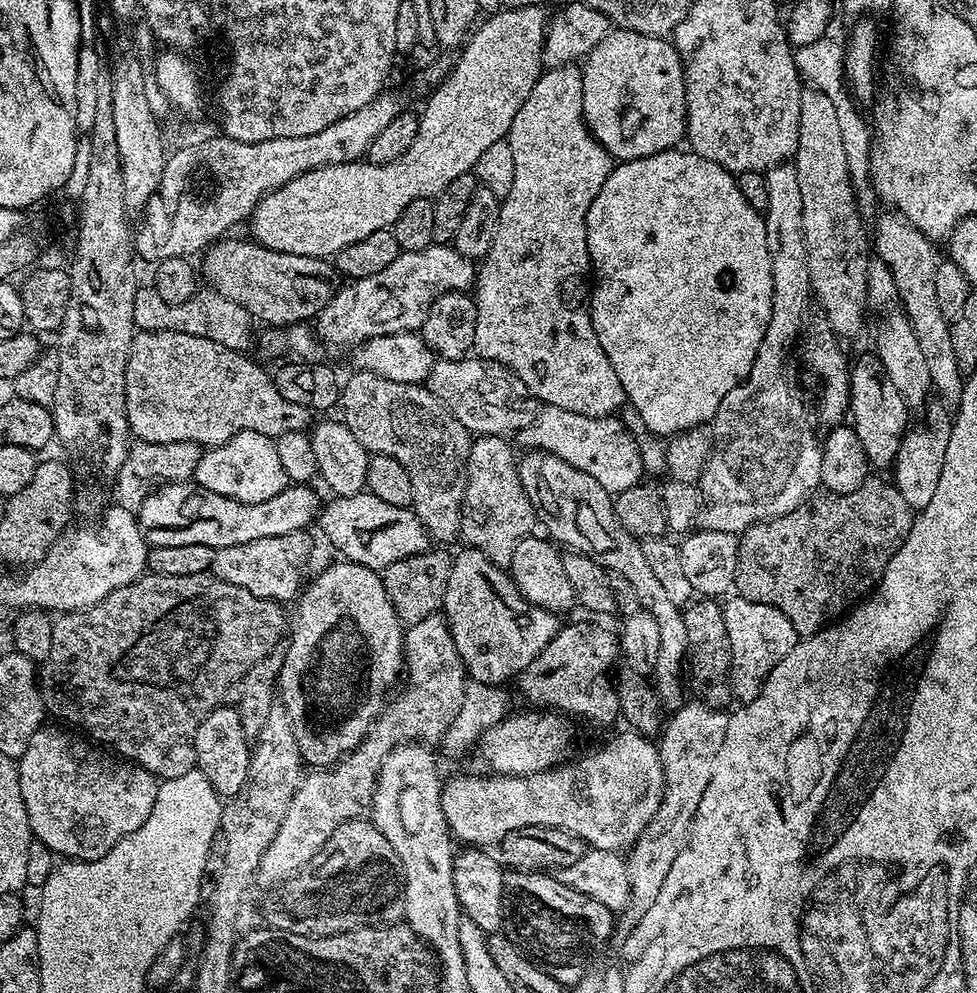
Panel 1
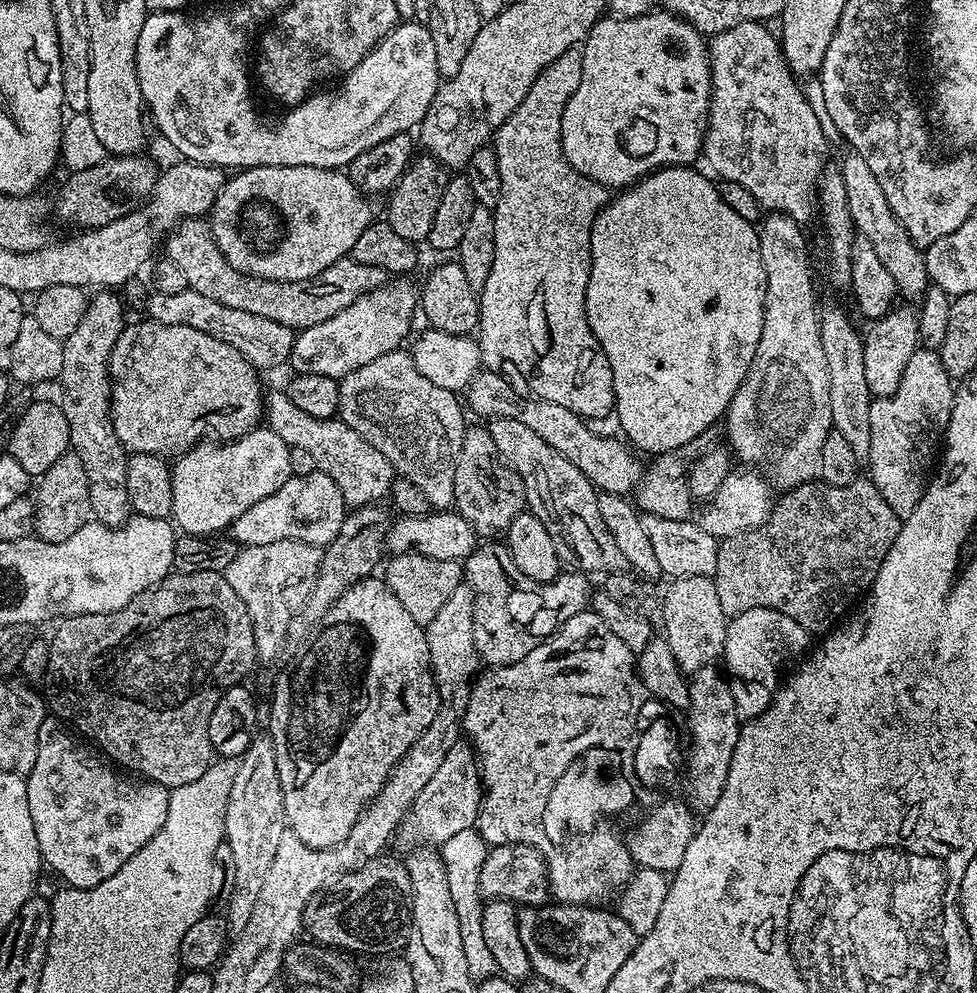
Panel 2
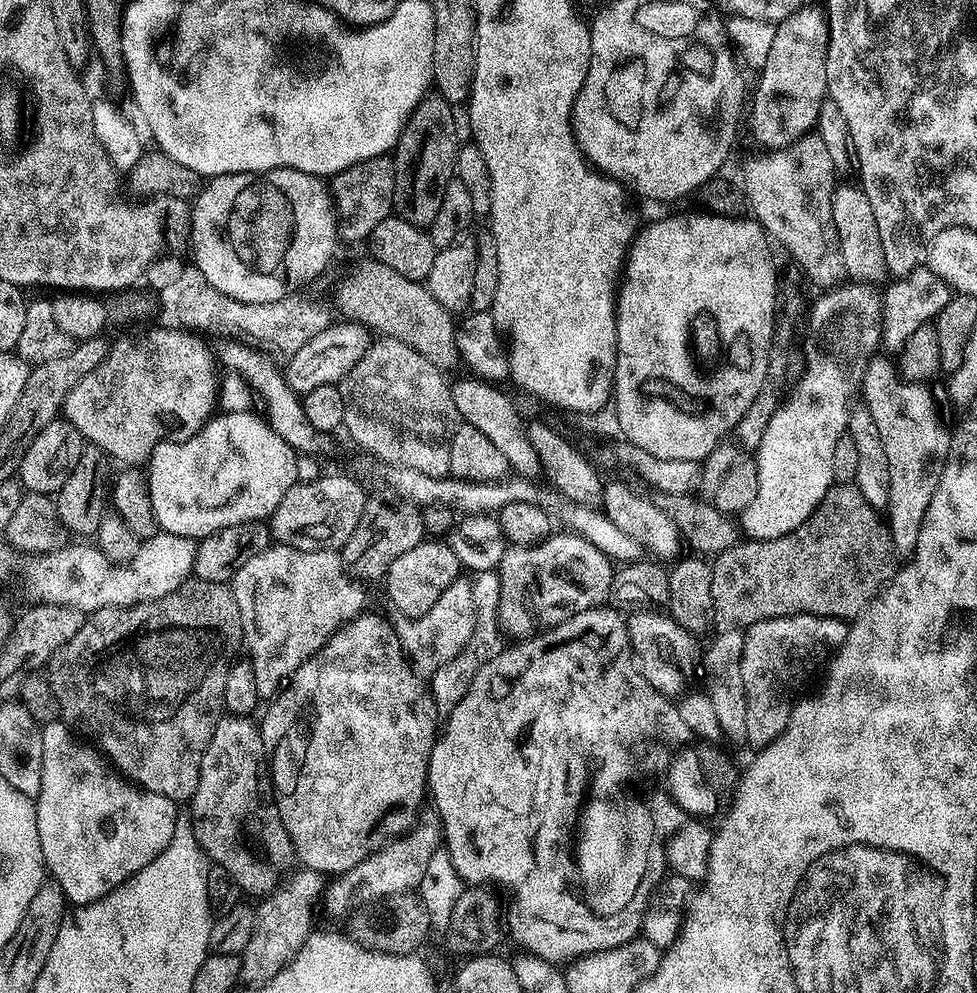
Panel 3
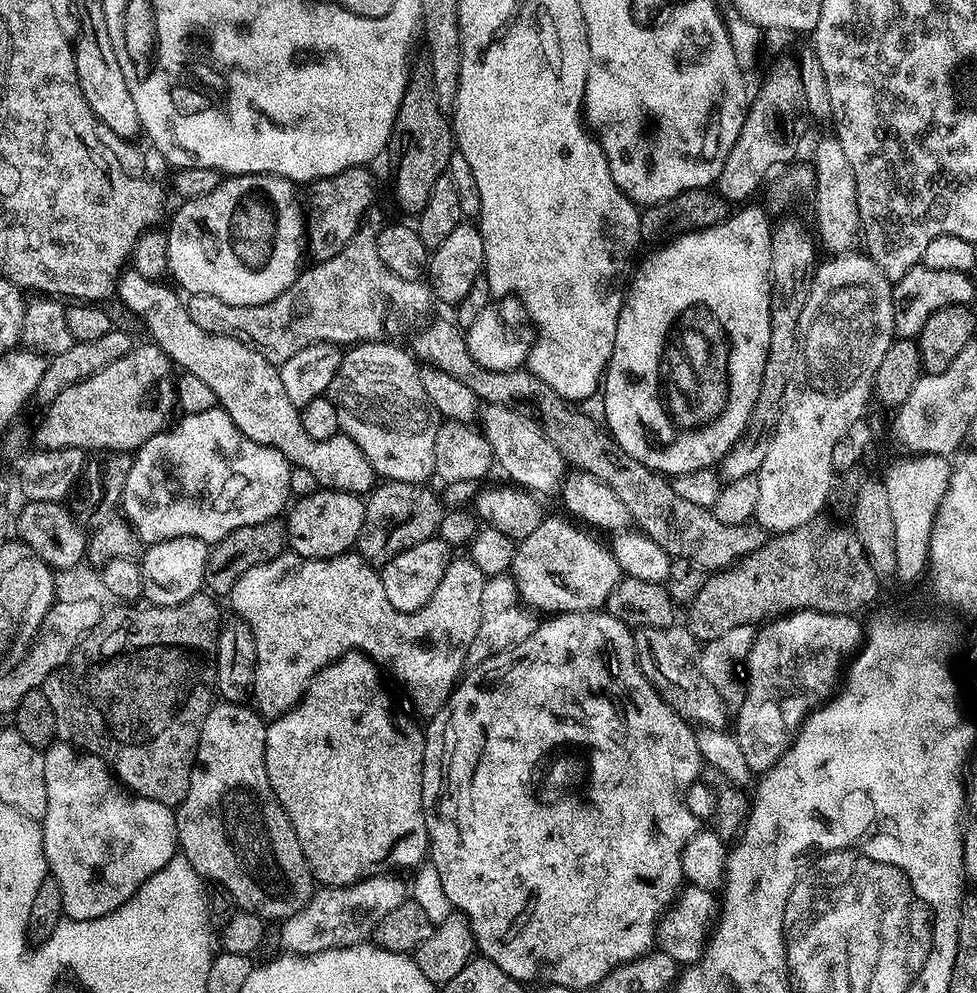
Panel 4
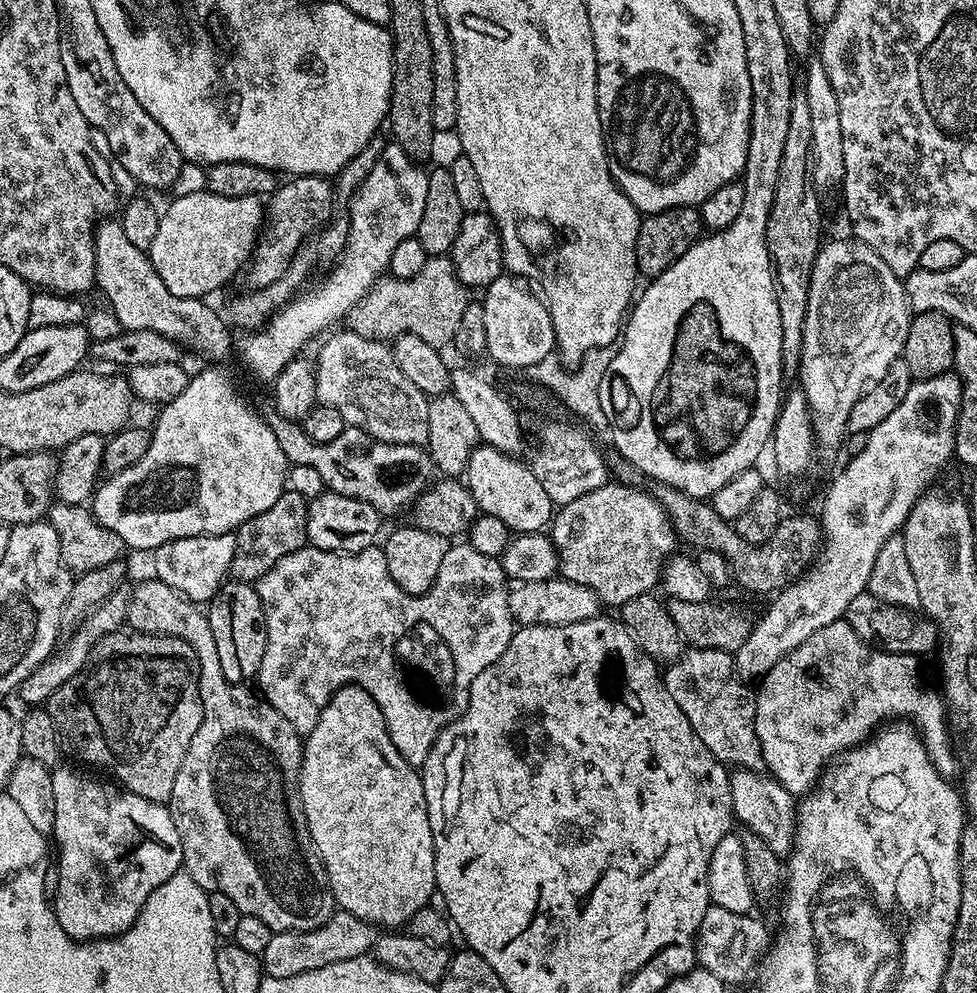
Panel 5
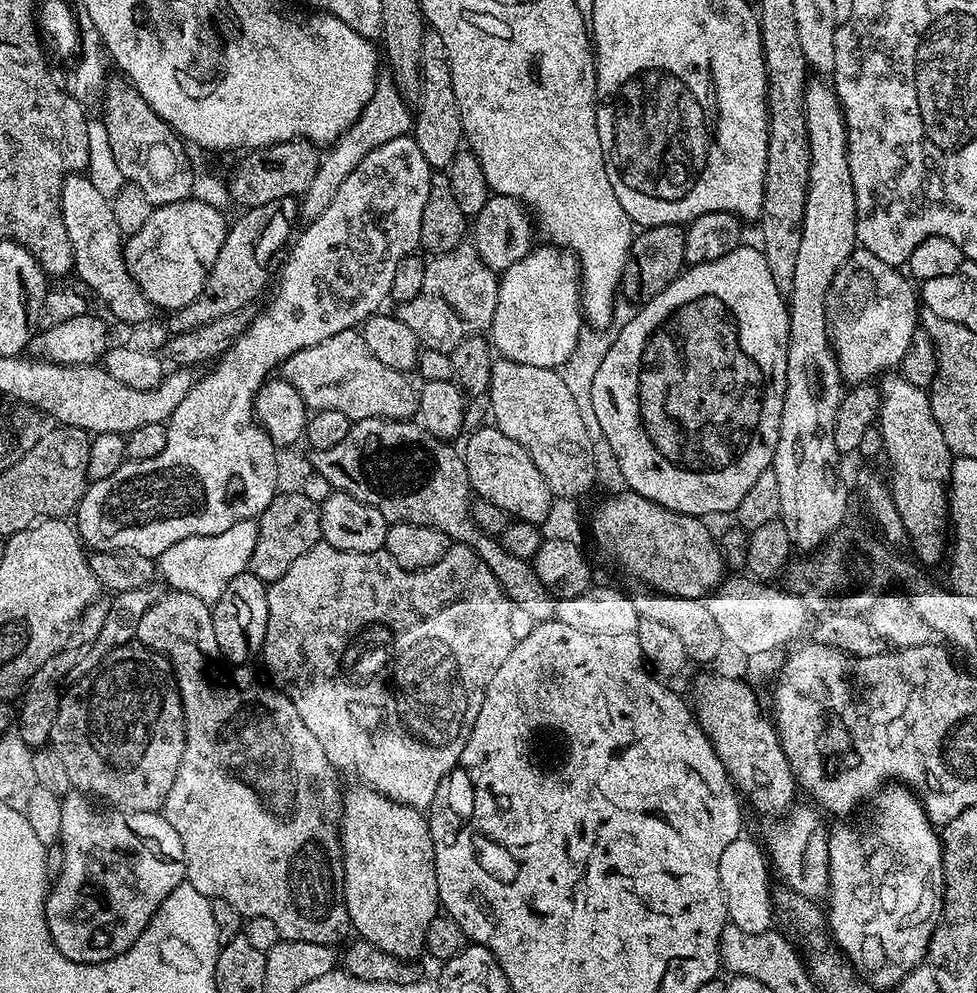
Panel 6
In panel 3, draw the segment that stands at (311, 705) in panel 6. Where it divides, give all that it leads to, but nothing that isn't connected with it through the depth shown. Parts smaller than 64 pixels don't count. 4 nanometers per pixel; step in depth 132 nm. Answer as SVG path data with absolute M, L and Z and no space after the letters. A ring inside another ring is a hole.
M273 543L266 550L254 554L254 558L250 558L250 562L232 576L230 587L242 618L246 652L248 648L248 656L252 659L252 680L256 683L254 692L260 698L275 697L302 662L311 658L339 628L365 611L364 592L360 589L363 587L350 575L341 553L331 548L307 552ZM461 578L455 580L438 598L434 610L430 610L421 616L419 620L409 623L408 636L416 640L419 636L424 636L424 644L416 640L411 645L407 645L406 652L411 663L418 669L419 675L430 678L442 666L446 666L456 657L468 644L476 625L476 607L474 606L474 594L472 593L471 579Z

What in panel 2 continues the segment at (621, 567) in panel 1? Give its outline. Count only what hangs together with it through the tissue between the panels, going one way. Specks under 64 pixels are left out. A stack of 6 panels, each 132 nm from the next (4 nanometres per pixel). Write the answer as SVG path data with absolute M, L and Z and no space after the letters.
M497 416L487 427L490 438L494 438L494 446L498 446L498 454L515 470L518 478L522 478L527 511L533 512L542 526L550 530L554 550L558 550L561 561L585 574L621 571L625 567L622 550L618 550L610 530L606 530L602 510L598 508L600 492L590 478L586 478L574 462L562 458L554 446L546 443L546 438L538 438L538 434L534 434L534 430L528 429L523 422Z

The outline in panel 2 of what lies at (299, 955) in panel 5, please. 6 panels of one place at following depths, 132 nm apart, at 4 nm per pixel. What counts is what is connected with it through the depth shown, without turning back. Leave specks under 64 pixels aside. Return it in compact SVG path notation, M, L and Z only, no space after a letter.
M457 742L446 750L446 758L438 766L430 782L418 790L410 809L410 824L416 827L423 843L428 846L441 846L448 838L462 830L473 827L480 816L482 781L478 771L478 757L468 742Z

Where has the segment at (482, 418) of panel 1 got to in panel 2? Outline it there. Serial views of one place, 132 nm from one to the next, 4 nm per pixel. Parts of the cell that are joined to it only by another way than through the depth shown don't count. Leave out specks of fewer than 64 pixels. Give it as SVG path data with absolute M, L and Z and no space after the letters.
M481 371L476 375L466 389L466 404L480 416L487 418L514 418L514 422L523 422L538 438L546 438L546 443L554 446L562 458L574 462L586 478L600 492L609 492L619 496L635 493L646 471L645 465L640 465L641 457L623 439L615 440L612 436L603 436L595 432L593 425L583 416L574 414L574 410L566 410L566 406L558 406L555 402L538 400L531 394L519 392L500 372Z

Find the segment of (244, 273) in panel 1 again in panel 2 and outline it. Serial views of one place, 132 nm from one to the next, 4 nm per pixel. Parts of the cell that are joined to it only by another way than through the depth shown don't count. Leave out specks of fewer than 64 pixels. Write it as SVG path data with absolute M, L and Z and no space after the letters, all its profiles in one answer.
M200 218L180 221L168 233L166 248L167 244L167 259L173 260L186 273L186 282L191 291L203 294L205 298L210 298L214 302L222 302L222 306L231 306L234 310L246 310L246 314L259 314L261 318L270 318L270 322L278 322L293 330L318 326L322 322L326 322L326 318L334 318L334 314L338 314L338 310L346 310L346 306L350 306L350 302L358 302L358 298L389 283L390 280L389 273L378 270L378 266L362 266L362 262L354 262L350 258L334 262L334 266L326 266L326 270L322 270L322 274L298 282L260 280L257 276L246 276L244 273L234 270L234 266L230 266L230 262L226 262L222 250L218 250L218 242L212 237L211 227Z

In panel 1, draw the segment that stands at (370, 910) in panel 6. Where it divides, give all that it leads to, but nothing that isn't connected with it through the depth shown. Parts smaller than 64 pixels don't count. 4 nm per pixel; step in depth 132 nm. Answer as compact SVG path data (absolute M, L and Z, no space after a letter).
M341 559L339 563L322 569L312 585L299 593L296 625L291 625L288 649L282 652L280 661L278 700L294 726L301 761L316 770L343 760L372 731L372 723L384 711L388 691L397 687L404 666L404 628L386 594L383 575L350 560Z

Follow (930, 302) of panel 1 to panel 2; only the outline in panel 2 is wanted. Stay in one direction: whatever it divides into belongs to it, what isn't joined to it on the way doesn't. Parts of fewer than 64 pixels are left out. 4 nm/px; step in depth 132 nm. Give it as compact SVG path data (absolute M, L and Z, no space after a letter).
M854 150L849 151L840 165L840 171L846 185L847 205L850 206L851 218L857 233L870 242L871 249L881 259L882 266L893 275L897 293L908 300L919 299L930 286L924 252L906 234L905 227L890 208L878 178L871 173L870 166L861 155Z

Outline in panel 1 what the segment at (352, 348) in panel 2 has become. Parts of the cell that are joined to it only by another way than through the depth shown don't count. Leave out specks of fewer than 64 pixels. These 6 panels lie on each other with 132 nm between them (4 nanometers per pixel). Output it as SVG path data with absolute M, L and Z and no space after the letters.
M432 243L426 250L401 252L386 270L370 278L353 280L337 291L336 297L320 311L318 336L328 344L365 344L370 338L399 332L416 332L430 306L442 294L463 292L476 282L477 265L467 260L454 246Z

